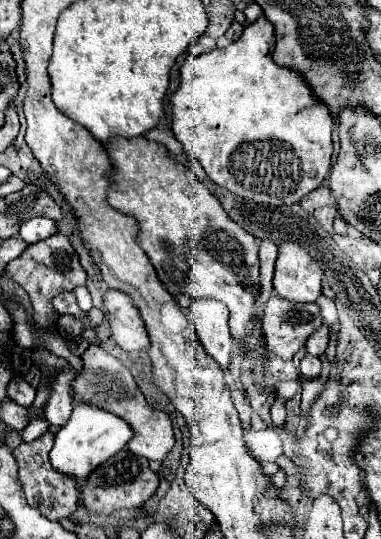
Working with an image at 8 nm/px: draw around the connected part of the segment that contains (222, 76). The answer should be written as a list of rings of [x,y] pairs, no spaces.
[[[262,16],[258,18],[254,24],[248,24],[242,38],[228,44],[226,48],[216,48],[212,52],[206,52],[206,54],[198,54],[198,56],[192,56],[188,58],[182,68],[180,68],[180,76],[178,76],[178,86],[172,94],[172,114],[174,114],[174,120],[172,120],[172,132],[174,132],[174,138],[182,144],[184,152],[204,168],[204,172],[208,174],[208,178],[212,182],[216,182],[218,186],[224,186],[228,188],[230,192],[242,196],[242,198],[248,198],[248,200],[254,200],[254,202],[262,202],[262,204],[298,204],[302,196],[306,196],[308,192],[316,190],[318,186],[324,184],[324,180],[328,178],[328,172],[332,167],[332,156],[334,154],[334,146],[332,140],[332,130],[334,130],[334,120],[328,112],[326,106],[322,106],[322,102],[318,102],[312,94],[312,90],[308,88],[308,84],[302,80],[302,76],[298,78],[296,72],[290,72],[288,68],[280,68],[274,64],[272,60],[272,52],[274,52],[274,26]]]

